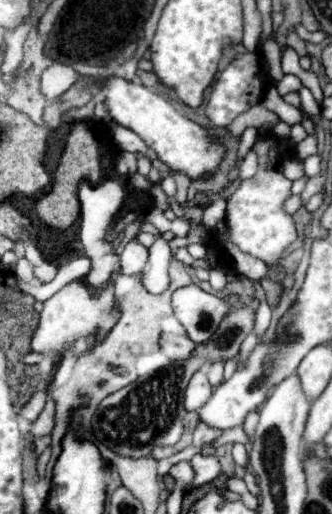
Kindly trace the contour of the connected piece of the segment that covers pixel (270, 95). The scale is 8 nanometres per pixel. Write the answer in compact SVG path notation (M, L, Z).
M271 87L268 90L263 102L267 110L275 112L281 120L287 118L287 116L299 116L299 114L301 114L299 108L295 108L295 106L284 102L283 98L277 93L275 87Z

